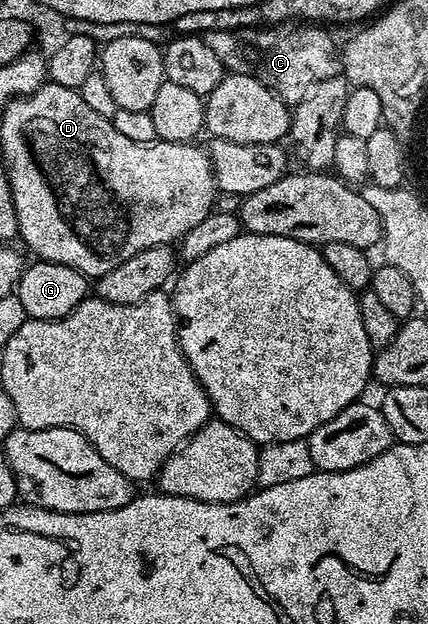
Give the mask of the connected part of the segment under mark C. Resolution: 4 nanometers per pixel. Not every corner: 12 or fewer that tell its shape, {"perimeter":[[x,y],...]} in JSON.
{"perimeter":[[312,22],[238,26],[202,38],[228,72],[294,106],[341,71]]}

